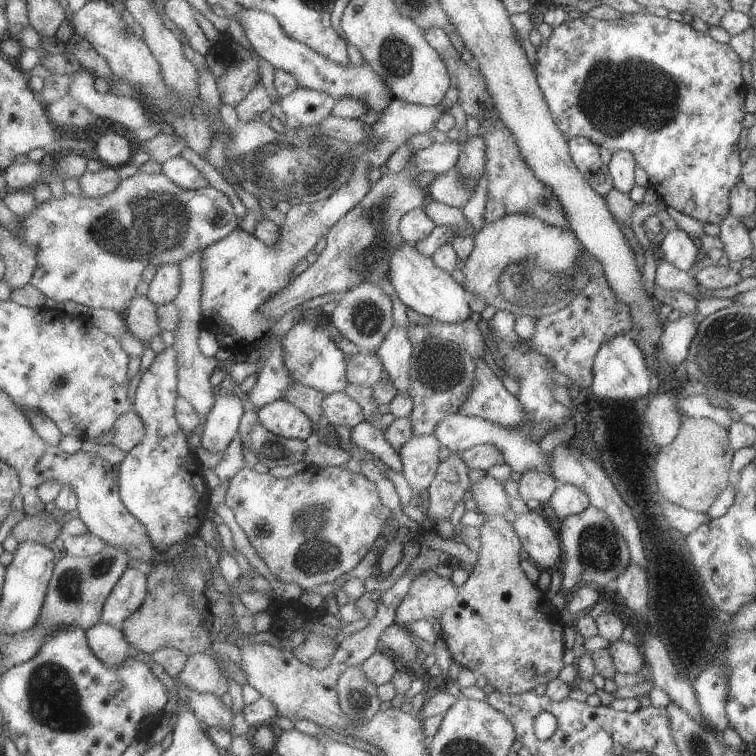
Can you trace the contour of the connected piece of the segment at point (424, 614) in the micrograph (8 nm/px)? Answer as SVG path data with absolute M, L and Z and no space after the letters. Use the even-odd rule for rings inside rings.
M502 515L488 516L486 523L481 527L481 560L465 585L458 586L454 580L438 575L435 569L420 573L407 598L397 609L397 624L408 626L422 620L438 622L442 638L456 662L485 676L489 685L500 693L516 695L532 688L536 689L538 684L548 685L559 678L559 673L565 666L565 624L559 610L546 598L547 594L544 594L536 583L528 582L526 574L520 568L521 541L514 531L513 524L506 519ZM526 665L536 668L536 674L532 678L526 678L523 673L522 669Z

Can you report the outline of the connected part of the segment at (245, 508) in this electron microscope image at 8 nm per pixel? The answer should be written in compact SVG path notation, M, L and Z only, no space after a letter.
M310 465L297 476L284 479L244 468L230 481L226 504L235 512L259 556L278 580L297 583L306 591L334 582L342 574L358 568L376 549L378 536L383 536L384 526L392 519L392 510L384 506L378 484L366 474L356 474L346 467Z

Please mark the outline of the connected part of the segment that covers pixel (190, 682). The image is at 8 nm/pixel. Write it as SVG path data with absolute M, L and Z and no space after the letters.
M199 653L190 657L187 663L187 668L182 672L179 677L180 682L185 686L192 688L194 691L199 691L200 693L215 693L217 696L224 696L228 693L228 680L224 678L220 666L217 664L217 659L210 653Z

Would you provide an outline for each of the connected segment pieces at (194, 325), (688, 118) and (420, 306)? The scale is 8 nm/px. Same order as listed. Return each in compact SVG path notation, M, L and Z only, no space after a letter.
M202 250L191 255L189 259L181 263L183 271L182 289L181 294L175 301L178 309L181 311L181 320L179 330L174 332L176 336L174 346L178 350L179 392L181 393L181 397L189 399L201 413L201 416L209 417L217 402L215 387L210 378L214 376L216 370L220 369L221 361L215 357L208 358L208 356L202 352L202 348L200 348L200 336L202 336L202 330L207 327L205 315L203 314L205 284L204 260L205 252Z
M586 13L576 20L571 19L558 27L554 27L546 44L537 49L537 82L544 92L548 106L553 114L553 122L568 140L583 137L597 146L615 151L632 152L635 162L648 174L650 187L668 206L704 224L718 224L730 213L729 201L731 189L741 182L743 168L740 160L740 131L744 127L745 97L748 86L742 78L743 63L729 44L721 44L713 40L708 32L696 32L690 24L675 22L670 18L660 18L653 14L626 14L626 18L616 20L597 20Z
M408 243L393 257L390 276L406 306L440 323L467 322L472 316L473 295L449 271L442 269L433 257L422 254Z

